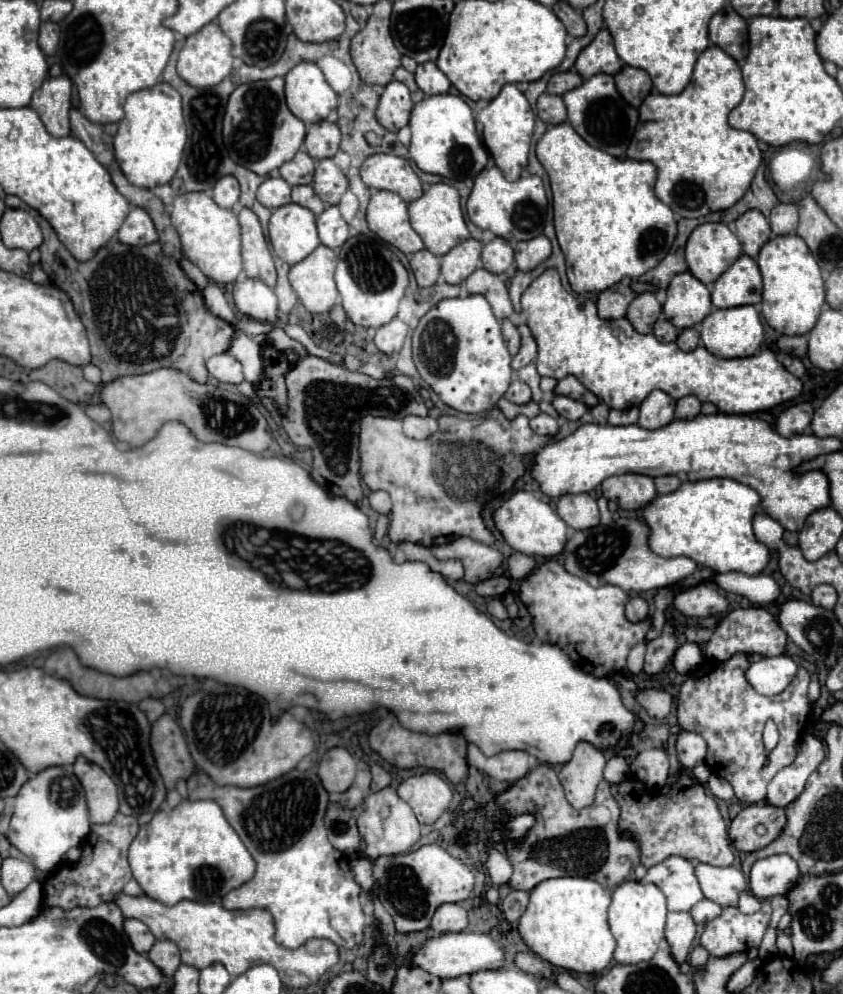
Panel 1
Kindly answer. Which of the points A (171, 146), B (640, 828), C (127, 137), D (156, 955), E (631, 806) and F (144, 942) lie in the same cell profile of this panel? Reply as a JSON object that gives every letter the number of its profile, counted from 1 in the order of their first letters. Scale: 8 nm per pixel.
{"A":1,"B":2,"C":1,"D":3,"E":2,"F":4}

